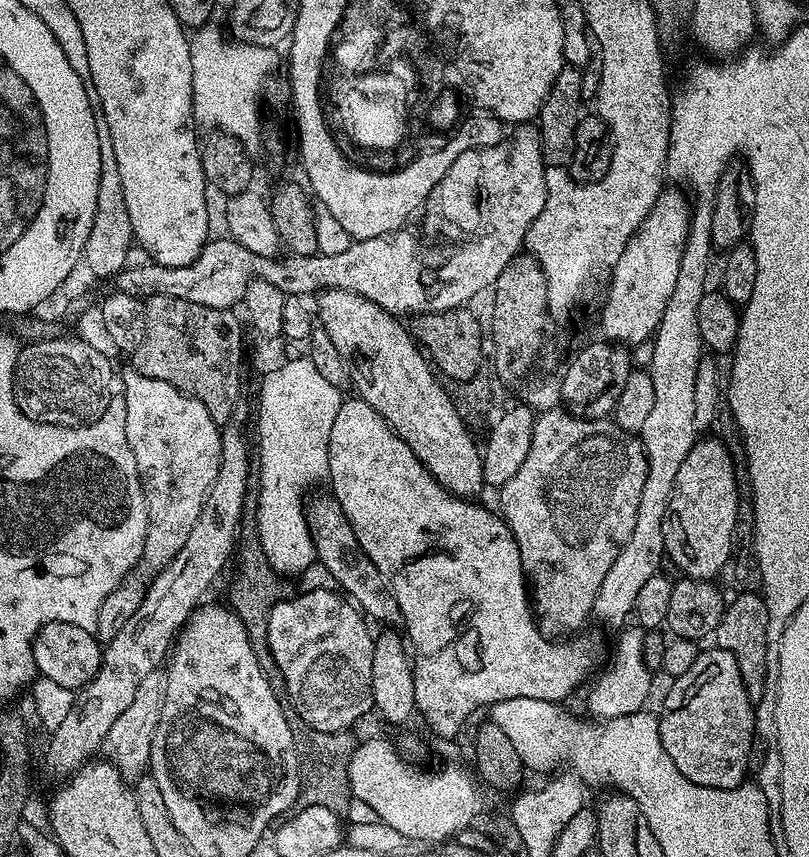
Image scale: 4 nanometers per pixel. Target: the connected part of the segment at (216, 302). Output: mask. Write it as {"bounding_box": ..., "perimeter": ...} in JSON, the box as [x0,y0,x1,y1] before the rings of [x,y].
{"bounding_box":[170,239,254,310],"perimeter":[[[209,239],[192,264],[188,264],[185,268],[171,269],[170,276],[180,280],[176,284],[175,291],[184,299],[198,302],[198,306],[225,310],[236,306],[232,304],[239,305],[245,299],[247,286],[254,279],[254,257],[250,254],[250,250],[246,250],[246,246],[242,246],[237,240],[223,239]]]}

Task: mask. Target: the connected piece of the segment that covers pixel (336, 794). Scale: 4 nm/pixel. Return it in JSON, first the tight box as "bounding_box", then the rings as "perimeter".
{"bounding_box":[285,710,354,812],"perimeter":[[[295,710],[285,713],[286,722],[292,731],[292,738],[296,750],[304,759],[300,768],[301,782],[300,803],[301,809],[312,806],[322,806],[332,812],[345,811],[349,806],[350,789],[348,786],[348,765],[352,761],[354,743],[348,734],[338,732],[322,732],[314,730],[314,726],[305,723],[304,719]]]}

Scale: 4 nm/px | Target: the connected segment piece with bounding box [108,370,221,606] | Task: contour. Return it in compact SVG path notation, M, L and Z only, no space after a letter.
M135 370L123 373L124 401L126 402L126 442L132 451L136 469L140 475L140 485L144 491L144 505L148 515L146 538L142 546L142 554L135 566L118 582L115 590L108 596L108 604L139 604L146 598L148 587L156 579L156 575L165 568L172 559L186 546L186 538L190 538L190 530L194 530L194 522L198 522L198 514L204 505L204 499L212 488L214 478L218 478L220 465L221 429L210 418L206 406L184 392L179 392L170 382L151 380Z

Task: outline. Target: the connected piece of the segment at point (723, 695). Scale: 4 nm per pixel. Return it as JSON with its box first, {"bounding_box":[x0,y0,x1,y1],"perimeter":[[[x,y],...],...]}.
{"bounding_box":[658,646,757,788],"perimeter":[[[715,646],[701,650],[694,666],[676,677],[658,719],[666,754],[690,782],[703,788],[736,788],[749,779],[752,740],[757,739],[756,713],[742,686],[737,656],[730,650]]]}

